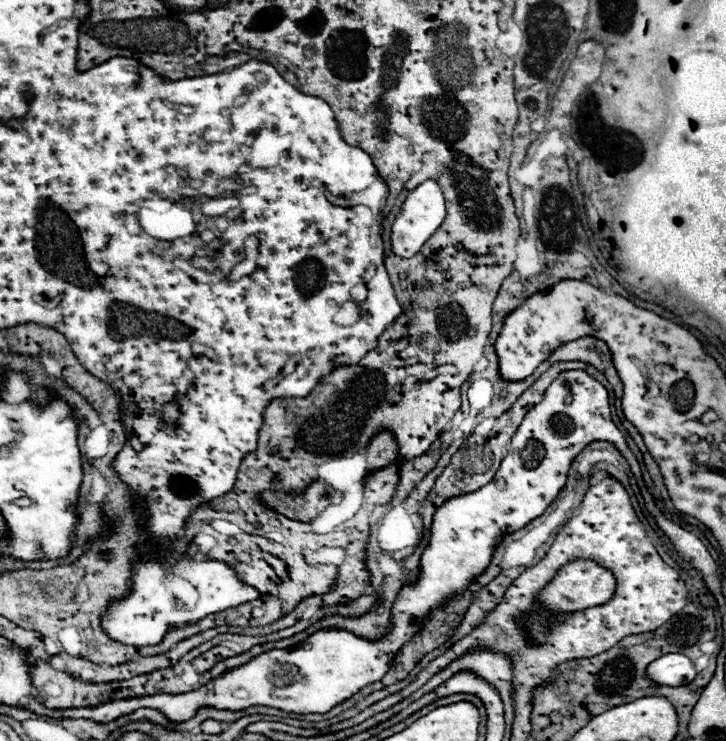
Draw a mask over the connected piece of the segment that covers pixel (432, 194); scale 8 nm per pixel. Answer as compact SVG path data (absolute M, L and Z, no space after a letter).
M434 180L422 182L416 190L408 194L400 214L392 224L392 250L402 258L412 258L424 246L424 242L438 230L444 216L446 216L446 208L444 208L444 196L440 186Z

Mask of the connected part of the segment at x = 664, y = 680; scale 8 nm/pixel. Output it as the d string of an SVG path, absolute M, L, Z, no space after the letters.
M664 654L652 660L646 668L646 676L662 686L682 686L690 684L696 676L696 668L684 654Z

